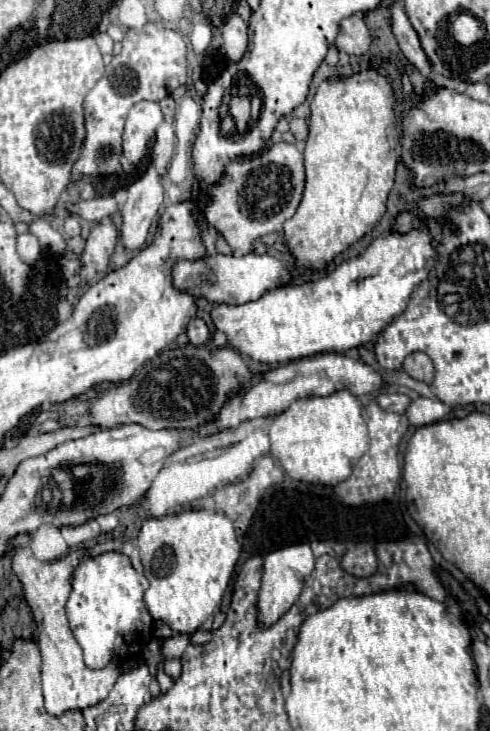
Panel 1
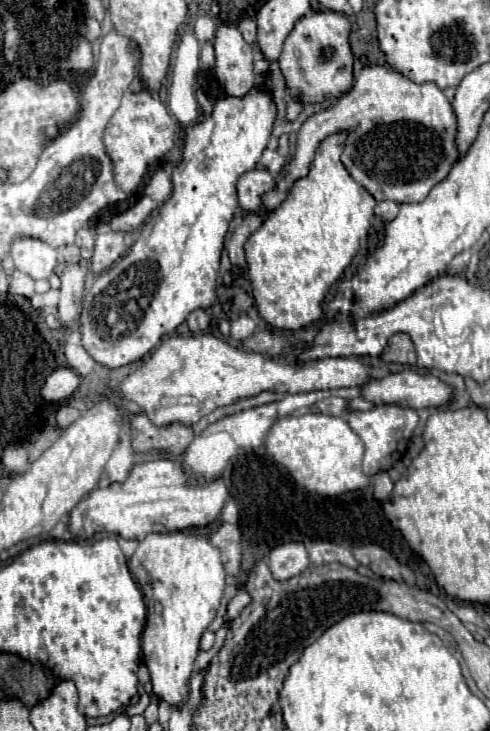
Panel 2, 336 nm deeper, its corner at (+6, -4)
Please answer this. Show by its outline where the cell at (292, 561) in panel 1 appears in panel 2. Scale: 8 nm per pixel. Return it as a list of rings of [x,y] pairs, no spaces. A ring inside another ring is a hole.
[[[288,542],[277,546],[269,554],[269,570],[277,580],[289,580],[301,574],[311,557],[304,542]]]

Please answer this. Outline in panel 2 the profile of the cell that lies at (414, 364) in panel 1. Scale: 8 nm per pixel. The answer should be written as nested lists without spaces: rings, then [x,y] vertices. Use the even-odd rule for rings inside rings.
[[[395,334],[389,338],[389,344],[381,356],[385,362],[399,362],[399,364],[417,364],[417,354],[413,342],[407,334]]]

